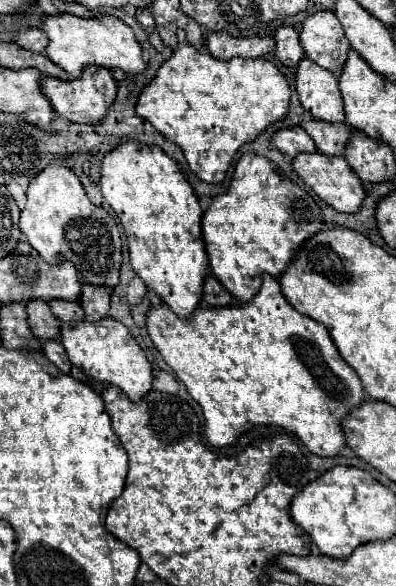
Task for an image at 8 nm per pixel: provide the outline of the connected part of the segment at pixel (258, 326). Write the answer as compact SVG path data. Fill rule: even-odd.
M264 275L262 287L252 303L230 305L222 309L198 307L190 319L178 319L164 303L148 313L148 333L174 369L188 393L200 403L206 419L206 439L214 447L228 447L238 437L258 425L276 425L292 431L310 453L320 457L338 457L346 445L342 421L366 401L360 377L342 359L330 333L322 323L298 313L282 295L280 283Z

